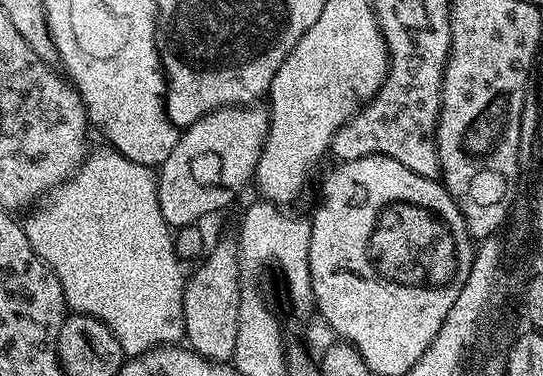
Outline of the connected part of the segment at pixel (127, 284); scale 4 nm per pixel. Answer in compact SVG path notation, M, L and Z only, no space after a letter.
M109 147L95 153L93 150L77 173L55 185L25 217L22 230L28 235L28 243L32 243L32 251L60 279L67 310L100 319L120 339L127 358L138 357L160 345L179 344L185 338L186 277L182 273L183 262L174 249L172 226L160 211L158 178L151 166L132 163L132 159Z

